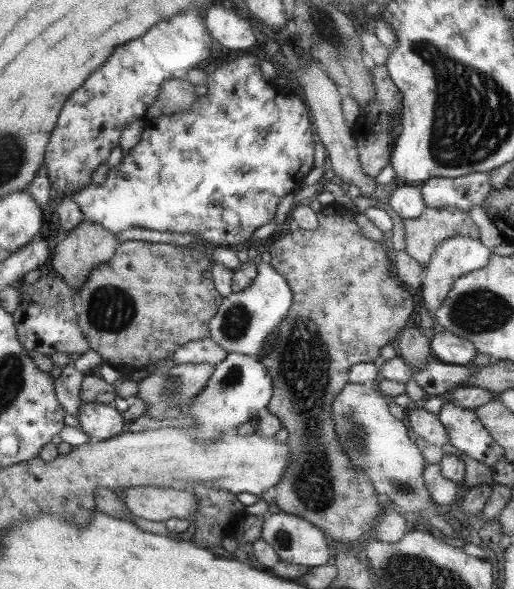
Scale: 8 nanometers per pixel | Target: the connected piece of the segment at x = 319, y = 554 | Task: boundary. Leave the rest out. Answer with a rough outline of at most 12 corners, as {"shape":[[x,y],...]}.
{"shape":[[267,513],[260,538],[280,561],[321,567],[324,530]]}

